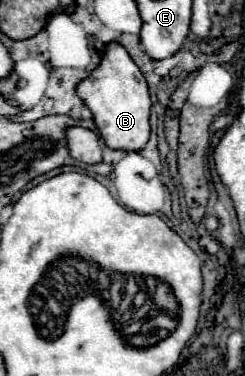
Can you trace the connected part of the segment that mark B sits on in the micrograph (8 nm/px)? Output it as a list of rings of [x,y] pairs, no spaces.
[[[107,43],[103,47],[103,57],[99,65],[79,81],[77,95],[93,113],[93,121],[97,125],[99,135],[111,149],[123,151],[139,151],[149,141],[149,113],[151,113],[151,99],[147,91],[147,81],[141,75],[139,67],[133,63],[129,53],[119,43]]]

